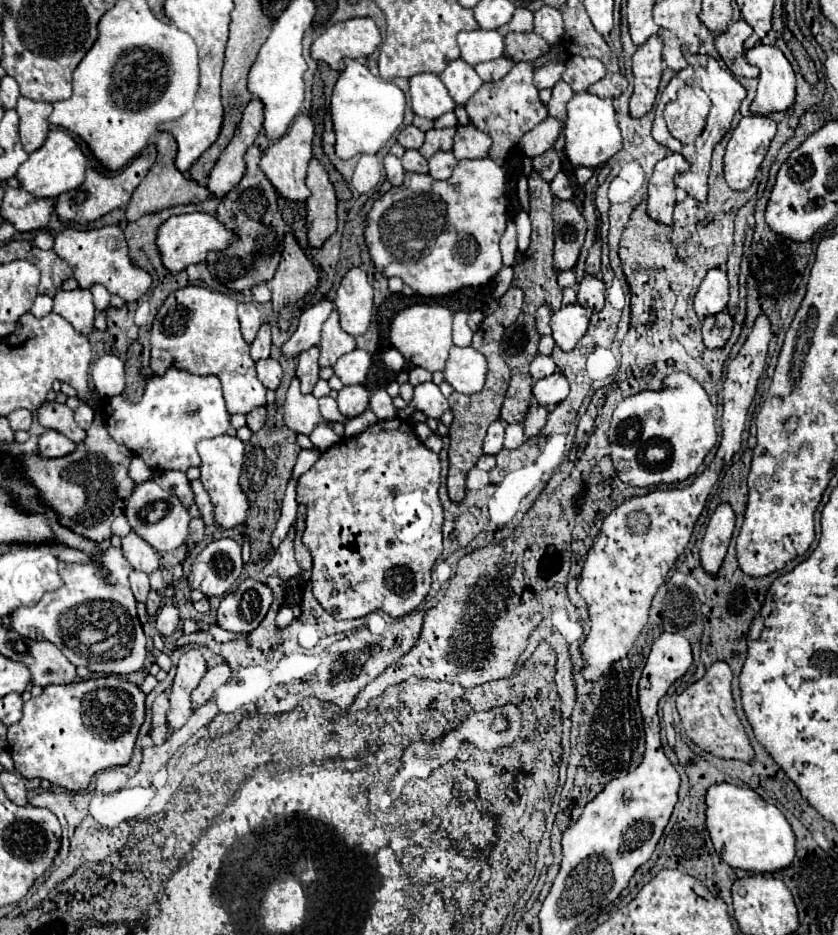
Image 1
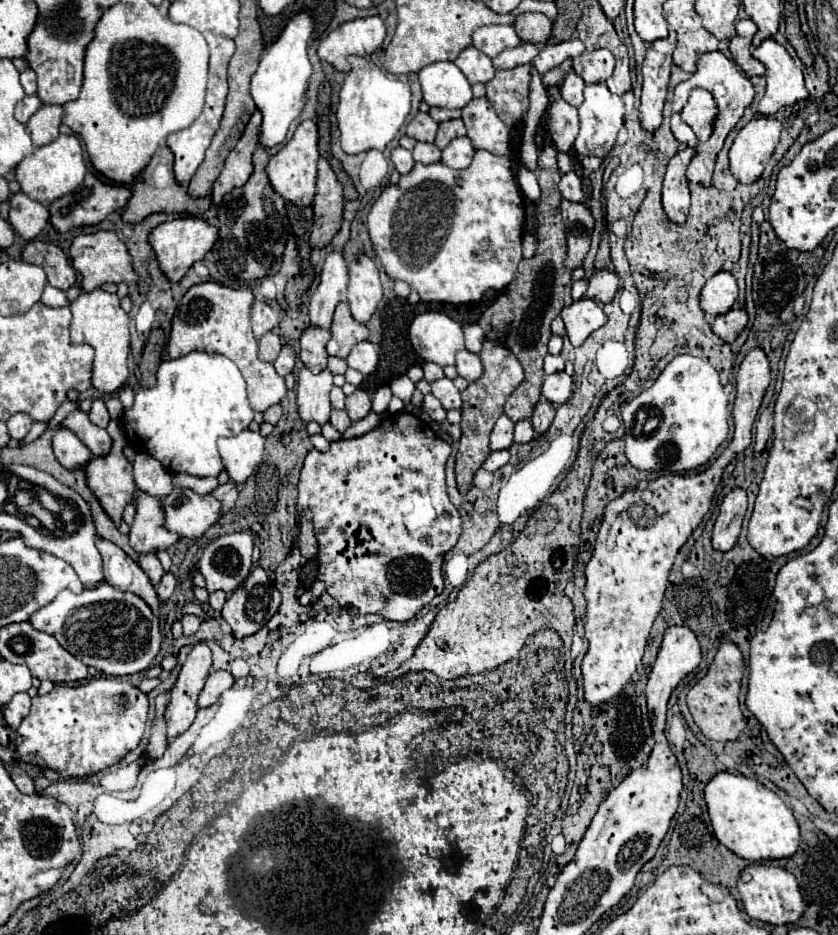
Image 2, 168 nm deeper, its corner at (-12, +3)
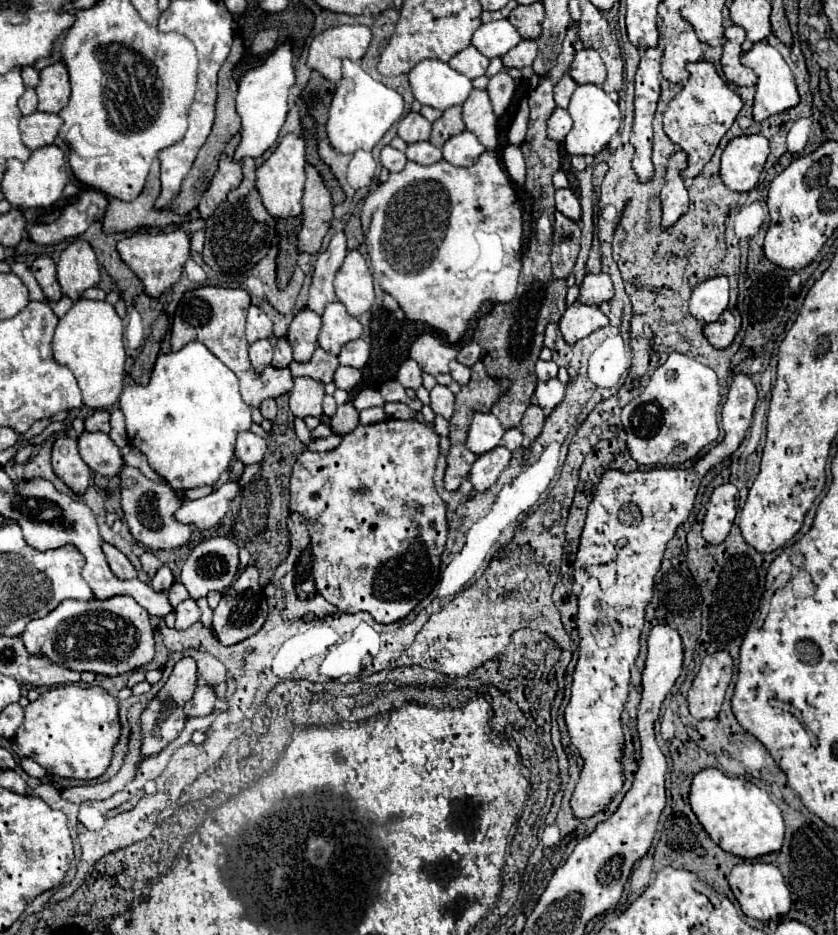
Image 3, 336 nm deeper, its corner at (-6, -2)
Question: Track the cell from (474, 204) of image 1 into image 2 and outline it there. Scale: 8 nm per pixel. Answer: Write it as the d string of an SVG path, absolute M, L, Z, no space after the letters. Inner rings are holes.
M476 151L474 161L470 167L466 169L450 169L444 163L432 163L432 165L424 165L424 163L416 163L414 169L408 175L402 175L400 181L396 185L388 185L382 189L380 197L376 199L376 203L372 205L370 213L368 213L368 233L372 239L372 245L376 249L376 255L380 259L380 265L384 267L386 275L394 281L406 281L410 285L410 289L414 289L422 301L428 303L452 303L452 305L460 305L460 303L478 303L484 295L486 289L504 289L508 283L512 283L512 279L516 277L518 271L518 263L522 261L522 225L524 225L524 207L522 207L522 193L518 189L516 177L512 173L512 163L508 157L500 157L500 155L492 155L490 151ZM482 237L490 239L490 249L488 251L478 251L478 241Z

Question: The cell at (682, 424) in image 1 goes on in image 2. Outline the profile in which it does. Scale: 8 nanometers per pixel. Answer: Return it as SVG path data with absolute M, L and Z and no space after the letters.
M676 355L654 381L654 385L634 397L622 411L626 427L626 457L642 471L676 473L704 465L728 438L728 397L722 391L718 371L694 355Z

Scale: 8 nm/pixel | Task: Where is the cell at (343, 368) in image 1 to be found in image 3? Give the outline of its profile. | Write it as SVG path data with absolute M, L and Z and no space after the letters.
M362 338L344 344L342 352L338 354L338 360L342 366L350 366L350 368L358 368L358 370L364 368L368 358L370 358L370 346Z

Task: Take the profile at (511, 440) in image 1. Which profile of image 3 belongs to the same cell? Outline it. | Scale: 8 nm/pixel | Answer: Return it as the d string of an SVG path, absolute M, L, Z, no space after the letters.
M508 428L508 430L504 432L502 440L500 440L500 444L502 444L504 448L508 448L508 450L520 448L522 442L524 442L524 434L520 432L520 428Z

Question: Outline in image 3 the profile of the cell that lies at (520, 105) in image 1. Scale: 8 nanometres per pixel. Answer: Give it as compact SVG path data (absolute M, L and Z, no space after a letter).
M502 70L502 72L498 72L496 76L490 78L486 92L490 96L494 114L502 116L508 110L508 106L512 104L512 98L514 98L514 92L516 92L516 82L510 78L510 74L506 70Z

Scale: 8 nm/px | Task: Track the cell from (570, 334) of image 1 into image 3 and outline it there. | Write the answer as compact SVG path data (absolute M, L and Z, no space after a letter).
M574 302L562 314L560 332L568 344L574 344L584 336L604 328L606 324L608 324L608 318L600 312L598 306L586 306L586 304Z

